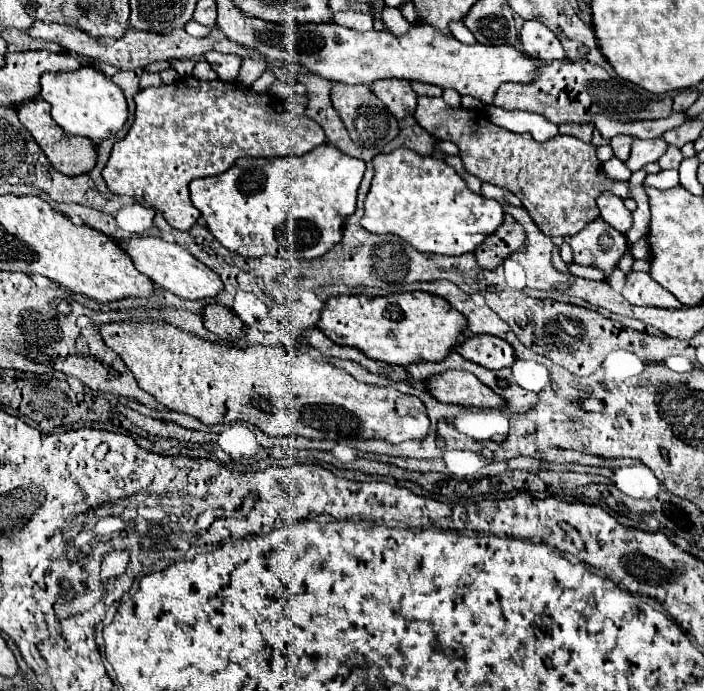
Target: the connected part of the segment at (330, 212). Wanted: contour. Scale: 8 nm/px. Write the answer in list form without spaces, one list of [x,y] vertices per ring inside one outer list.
[[[321,144],[303,156],[241,158],[219,176],[193,180],[189,190],[193,206],[227,250],[253,258],[269,254],[309,260],[323,256],[341,240],[343,222],[355,212],[363,172],[363,160]]]

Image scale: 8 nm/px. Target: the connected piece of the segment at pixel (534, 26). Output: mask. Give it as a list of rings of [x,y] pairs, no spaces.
[[[527,20],[519,32],[519,40],[521,40],[523,52],[535,60],[555,62],[555,60],[567,58],[557,36],[539,20]]]

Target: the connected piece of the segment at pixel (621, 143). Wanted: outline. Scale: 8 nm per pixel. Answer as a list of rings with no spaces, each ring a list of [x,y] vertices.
[[[615,136],[615,138],[611,138],[611,148],[613,148],[615,156],[621,162],[627,162],[629,152],[631,152],[631,142],[633,142],[631,136]]]

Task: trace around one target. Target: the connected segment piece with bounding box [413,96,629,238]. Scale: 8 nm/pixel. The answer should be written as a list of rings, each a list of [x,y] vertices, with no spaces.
[[[421,96],[417,100],[413,116],[435,140],[449,140],[459,148],[459,156],[469,174],[477,176],[481,182],[491,182],[513,192],[533,222],[539,224],[539,230],[549,238],[573,236],[591,220],[597,220],[599,208],[595,200],[601,192],[613,192],[619,198],[629,198],[629,182],[607,178],[595,156],[597,148],[573,136],[557,134],[547,142],[535,142],[531,134],[511,134],[497,128],[489,122],[483,110],[465,110],[461,106],[453,108],[447,106],[443,98],[429,96]]]

